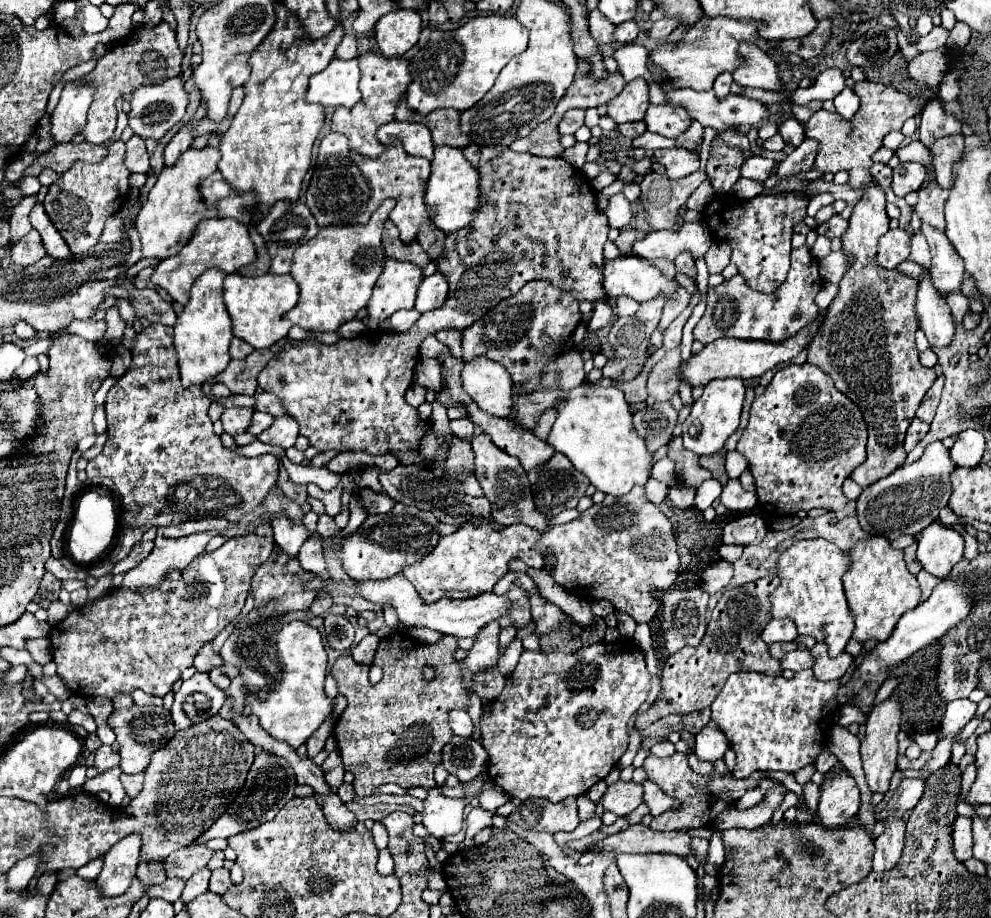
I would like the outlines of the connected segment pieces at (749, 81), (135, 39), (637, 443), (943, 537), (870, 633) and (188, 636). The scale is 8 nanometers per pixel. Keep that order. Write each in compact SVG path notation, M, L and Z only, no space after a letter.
M743 42L737 54L743 58L743 64L733 72L733 80L739 86L757 86L771 92L785 90L777 64L763 50L759 50L755 44Z
M159 22L155 28L145 28L145 26L141 26L139 30L133 28L125 38L109 44L107 54L103 54L97 60L97 66L89 74L79 78L83 84L95 86L83 136L93 144L103 144L105 140L109 140L113 136L115 122L117 122L115 100L133 94L139 86L163 84L165 80L179 76L181 60L183 60L183 52L179 50L175 32L169 28L167 22Z
M583 382L571 390L571 396L563 404L557 404L555 408L559 410L559 416L549 432L547 442L557 452L565 454L597 490L623 496L633 486L647 484L653 468L653 454L647 450L645 440L633 428L629 404L625 402L619 388L601 388Z
M933 522L919 534L917 560L923 570L947 578L953 566L963 558L963 536L939 522Z
M871 536L867 540L859 540L849 550L851 566L843 574L845 596L849 600L849 608L855 614L855 630L853 638L859 642L865 640L887 640L901 618L903 612L915 608L921 602L921 590L917 578L907 570L903 560L903 550L891 548L889 540L883 536Z
M255 534L229 538L215 552L201 552L187 568L171 570L157 588L115 588L91 608L75 608L49 634L57 674L81 696L115 698L137 688L165 696L181 672L193 666L199 648L241 612L249 580L273 546L273 538Z

